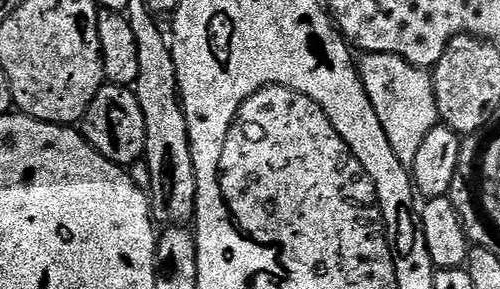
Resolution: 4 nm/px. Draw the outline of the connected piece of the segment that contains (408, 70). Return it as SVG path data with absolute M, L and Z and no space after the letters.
M368 52L362 59L357 67L369 94L369 102L373 102L373 110L385 130L385 138L389 138L389 146L393 146L393 154L397 154L399 161L409 166L417 158L417 150L421 150L425 134L440 123L434 79L424 69L393 54Z

